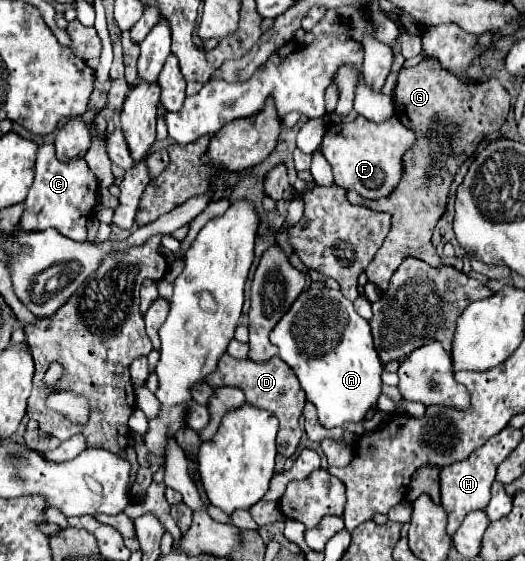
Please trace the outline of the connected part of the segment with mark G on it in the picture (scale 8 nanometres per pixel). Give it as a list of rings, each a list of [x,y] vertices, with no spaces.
[[[425,58],[417,66],[401,68],[395,86],[395,112],[397,118],[417,134],[413,150],[405,154],[405,178],[393,194],[379,200],[365,200],[357,192],[347,192],[351,204],[391,214],[391,232],[365,270],[371,282],[387,290],[389,278],[405,256],[421,258],[431,266],[441,264],[441,258],[431,244],[431,234],[445,210],[445,198],[449,192],[447,184],[459,164],[475,152],[477,144],[503,126],[509,110],[509,94],[499,80],[489,78],[481,84],[463,84],[453,72],[441,68],[435,58]]]

